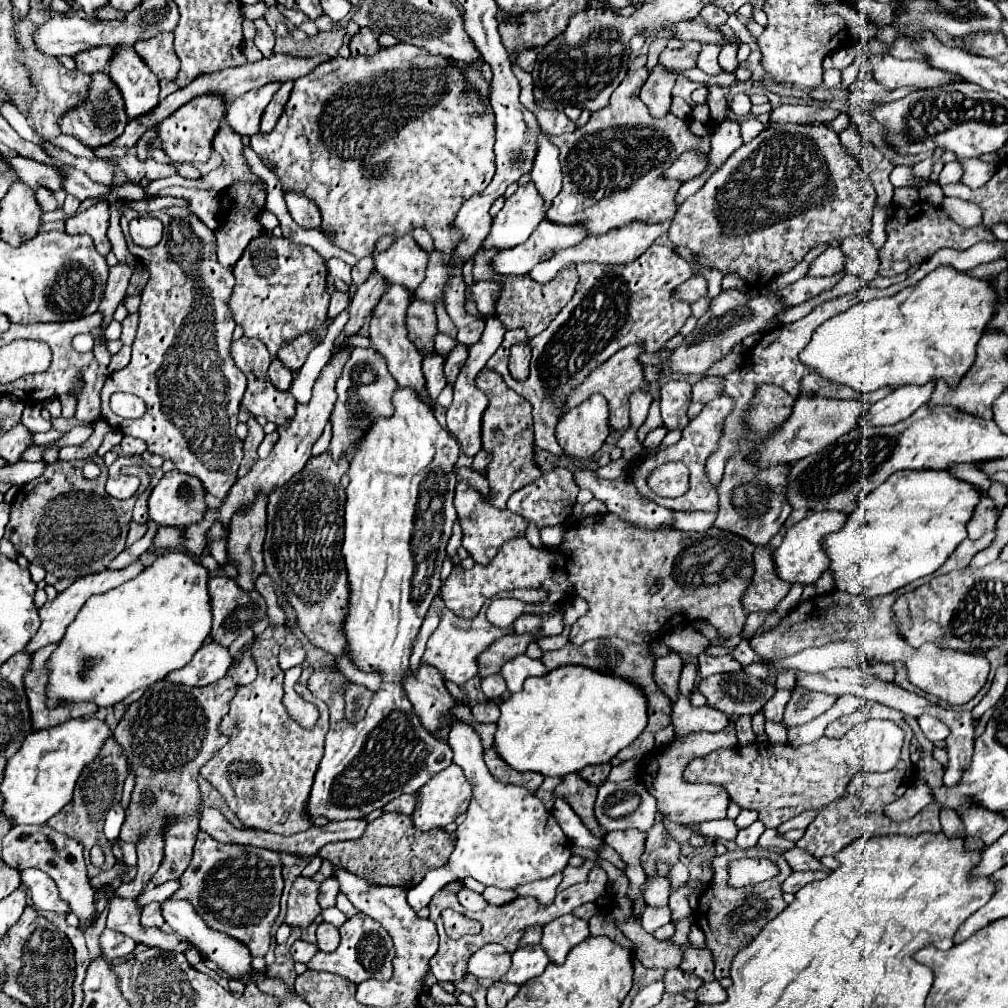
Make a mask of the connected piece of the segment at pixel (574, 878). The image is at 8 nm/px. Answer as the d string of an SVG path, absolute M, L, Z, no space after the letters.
M584 862L580 868L572 868L572 866L566 866L564 870L562 870L562 882L560 882L560 886L558 886L558 892L562 892L562 890L566 890L568 886L572 886L572 884L576 884L576 882L582 882L586 876L588 876L588 872L590 872L590 868L592 866L596 866L596 862Z

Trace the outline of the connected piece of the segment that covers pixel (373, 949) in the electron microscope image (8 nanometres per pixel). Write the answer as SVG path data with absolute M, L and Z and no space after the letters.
M358 912L356 916L348 918L342 926L340 926L340 944L334 952L318 952L310 962L308 968L312 970L326 970L338 976L348 978L350 982L358 984L362 980L368 978L376 978L376 980L388 980L392 976L392 956L394 956L394 946L392 940L388 936L388 932L374 922L372 918L368 918L366 914Z

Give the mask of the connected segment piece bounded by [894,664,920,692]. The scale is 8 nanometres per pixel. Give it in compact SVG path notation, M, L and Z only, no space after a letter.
M896 664L896 678L894 678L894 682L898 686L910 690L910 692L920 692L920 690L916 690L914 684L910 684L910 680L906 680L906 666L904 664Z

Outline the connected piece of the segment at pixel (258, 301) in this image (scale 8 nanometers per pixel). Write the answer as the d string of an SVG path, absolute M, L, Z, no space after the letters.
M266 234L254 238L234 266L236 286L230 298L230 310L246 332L268 346L274 356L286 342L300 334L316 334L326 338L332 318L328 316L330 294L326 294L326 262L310 246L292 244L288 238L270 238Z

